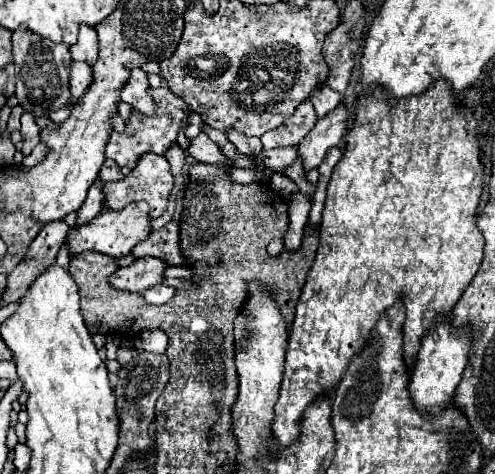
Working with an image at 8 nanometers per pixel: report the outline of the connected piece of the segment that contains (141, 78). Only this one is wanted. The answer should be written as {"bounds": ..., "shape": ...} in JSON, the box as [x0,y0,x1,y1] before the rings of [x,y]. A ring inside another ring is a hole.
{"bounds":[121,67,155,115],"shape":[[[139,67],[131,69],[131,77],[127,79],[127,85],[123,85],[121,89],[121,101],[129,103],[133,109],[137,109],[143,115],[155,113],[155,103],[151,101],[151,95],[149,95],[147,75]]]}

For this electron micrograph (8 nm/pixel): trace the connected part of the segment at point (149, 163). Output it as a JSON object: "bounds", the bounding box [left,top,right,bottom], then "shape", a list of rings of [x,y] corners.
{"bounds":[101,153,173,217],"shape":[[[147,153],[139,157],[135,171],[131,171],[125,179],[117,183],[103,183],[101,191],[105,197],[105,205],[109,209],[123,209],[125,205],[133,201],[147,201],[149,203],[149,217],[159,217],[167,209],[167,197],[173,189],[173,175],[169,171],[169,163],[165,157],[159,157],[155,153]]]}

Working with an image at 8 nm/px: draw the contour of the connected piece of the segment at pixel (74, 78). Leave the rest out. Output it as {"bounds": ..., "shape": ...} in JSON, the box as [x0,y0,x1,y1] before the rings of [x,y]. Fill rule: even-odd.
{"bounds":[71,61,91,99],"shape":[[[71,61],[71,95],[73,99],[81,99],[85,89],[89,87],[91,83],[91,67],[85,65],[85,63],[79,63],[79,61]]]}

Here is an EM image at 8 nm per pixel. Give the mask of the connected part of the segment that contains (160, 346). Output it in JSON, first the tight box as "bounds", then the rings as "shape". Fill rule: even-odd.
{"bounds":[135,329,167,353],"shape":[[[161,329],[141,331],[137,341],[135,341],[135,347],[151,351],[151,353],[165,353],[165,349],[167,349],[167,335]]]}

